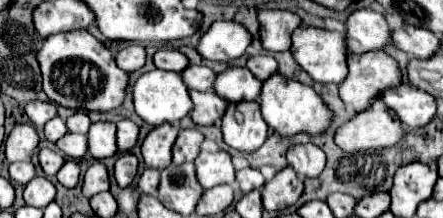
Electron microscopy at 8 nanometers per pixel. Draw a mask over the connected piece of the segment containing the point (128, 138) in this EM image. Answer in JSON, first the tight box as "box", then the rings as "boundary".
{"box":[117,120,139,152],"boundary":[[[119,120],[117,122],[117,146],[119,152],[127,152],[129,148],[135,146],[139,136],[139,126],[133,124],[131,120]]]}

